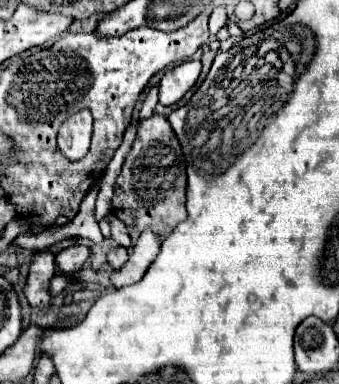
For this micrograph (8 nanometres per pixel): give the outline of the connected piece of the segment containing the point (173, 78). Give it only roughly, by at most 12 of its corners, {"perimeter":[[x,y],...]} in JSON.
{"perimeter":[[196,59],[168,69],[160,103],[178,103],[200,75]]}

